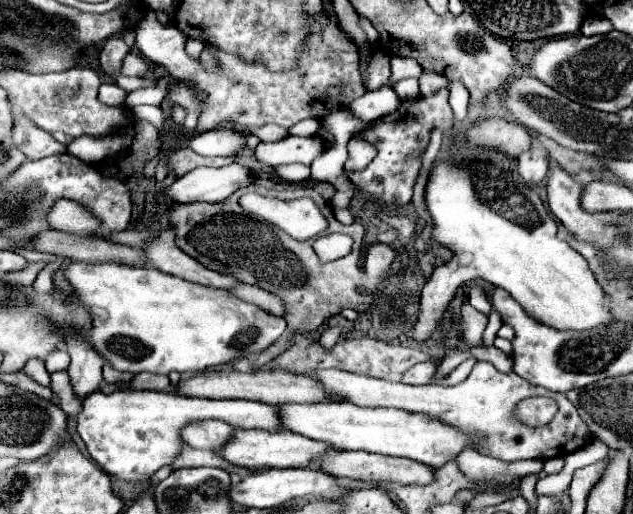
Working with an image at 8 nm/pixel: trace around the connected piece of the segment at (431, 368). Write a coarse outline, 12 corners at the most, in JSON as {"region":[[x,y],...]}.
{"region":[[437,362],[415,364],[403,374],[405,384],[431,384]]}

